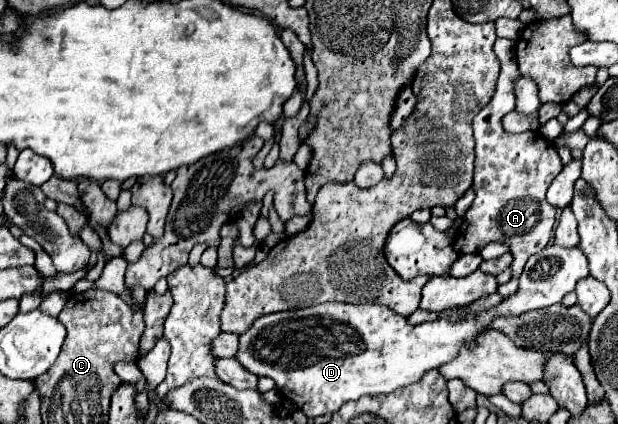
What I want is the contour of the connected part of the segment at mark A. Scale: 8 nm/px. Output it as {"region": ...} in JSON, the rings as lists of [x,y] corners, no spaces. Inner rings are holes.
{"region":[[[497,39],[495,53],[501,61],[497,91],[489,105],[485,105],[483,111],[479,111],[479,115],[473,119],[477,143],[473,185],[477,189],[477,197],[463,217],[463,225],[455,237],[455,251],[459,255],[475,255],[491,241],[507,243],[513,253],[513,277],[519,277],[527,259],[535,253],[541,253],[549,243],[557,209],[545,201],[545,191],[559,175],[563,165],[557,155],[555,143],[545,139],[541,133],[513,135],[503,129],[503,115],[515,109],[513,81],[519,75],[515,61],[515,43],[511,39]]]}

